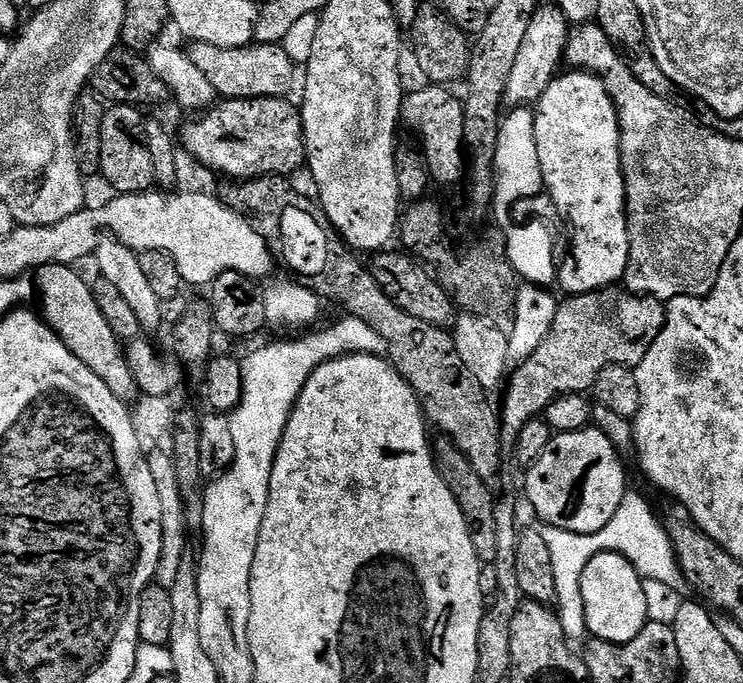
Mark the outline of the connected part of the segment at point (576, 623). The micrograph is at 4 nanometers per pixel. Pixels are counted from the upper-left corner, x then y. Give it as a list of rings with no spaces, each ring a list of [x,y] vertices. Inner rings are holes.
[[[630,490],[622,498],[617,513],[602,530],[594,534],[578,534],[577,532],[562,530],[560,527],[546,523],[537,525],[537,532],[546,538],[546,546],[550,546],[550,562],[554,562],[554,586],[556,587],[556,603],[558,615],[564,621],[564,637],[570,642],[583,641],[589,635],[584,621],[584,607],[582,606],[582,570],[586,570],[586,562],[603,552],[617,552],[632,563],[634,570],[644,580],[666,582],[666,586],[683,589],[686,581],[680,573],[680,567],[674,554],[674,546],[664,530],[661,519],[656,516],[648,500],[639,496],[636,490]]]

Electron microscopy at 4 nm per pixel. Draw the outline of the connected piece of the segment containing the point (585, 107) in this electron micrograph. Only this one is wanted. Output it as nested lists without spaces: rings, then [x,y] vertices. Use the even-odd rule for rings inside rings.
[[[564,70],[552,79],[546,94],[542,94],[534,106],[534,111],[534,133],[546,196],[548,192],[557,210],[572,227],[572,257],[559,265],[559,287],[564,287],[568,296],[581,296],[583,292],[597,292],[599,288],[619,285],[630,258],[630,234],[626,186],[620,161],[620,123],[614,102],[606,86],[591,72]]]

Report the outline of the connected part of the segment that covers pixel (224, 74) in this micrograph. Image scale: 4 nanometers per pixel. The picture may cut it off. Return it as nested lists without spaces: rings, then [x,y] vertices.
[[[193,43],[187,49],[190,62],[206,74],[210,86],[214,86],[217,97],[230,100],[261,100],[267,96],[281,98],[289,95],[292,79],[298,72],[297,65],[286,54],[280,44],[251,43],[247,48],[223,48],[209,44]]]

